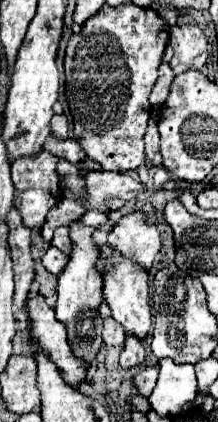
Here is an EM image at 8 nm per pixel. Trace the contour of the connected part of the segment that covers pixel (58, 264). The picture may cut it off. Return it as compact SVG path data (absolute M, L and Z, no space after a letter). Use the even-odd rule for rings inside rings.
M50 246L50 248L46 250L46 254L42 256L42 264L44 264L44 268L46 268L50 274L60 274L60 272L64 270L66 262L68 262L68 256L66 256L64 252L60 252L58 248L54 248L54 246Z

